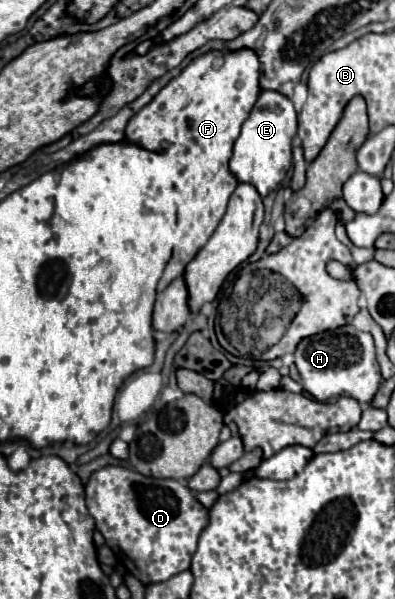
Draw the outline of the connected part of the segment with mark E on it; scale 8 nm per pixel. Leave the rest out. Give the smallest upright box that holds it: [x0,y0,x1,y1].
[229,90,297,196]

